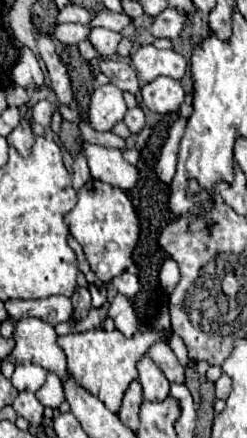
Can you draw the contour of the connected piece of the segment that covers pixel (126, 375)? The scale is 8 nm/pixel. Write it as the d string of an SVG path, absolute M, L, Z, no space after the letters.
M164 304L154 320L153 325L157 329L162 329L158 333L137 333L133 337L125 337L121 331L103 331L103 329L93 329L85 333L69 333L65 337L59 337L57 343L67 355L67 369L73 375L73 379L85 387L91 395L99 397L107 409L113 413L119 411L121 399L125 389L133 379L137 379L137 361L147 353L147 349L157 341L167 342L169 332L171 332L171 321L167 304Z

